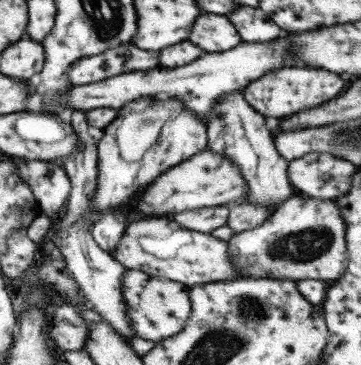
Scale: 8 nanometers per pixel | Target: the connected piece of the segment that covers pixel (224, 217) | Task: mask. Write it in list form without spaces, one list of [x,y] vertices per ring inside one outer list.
[[[230,205],[206,207],[174,213],[171,218],[176,224],[182,225],[184,228],[196,232],[211,233],[216,228],[227,224],[229,212]]]

